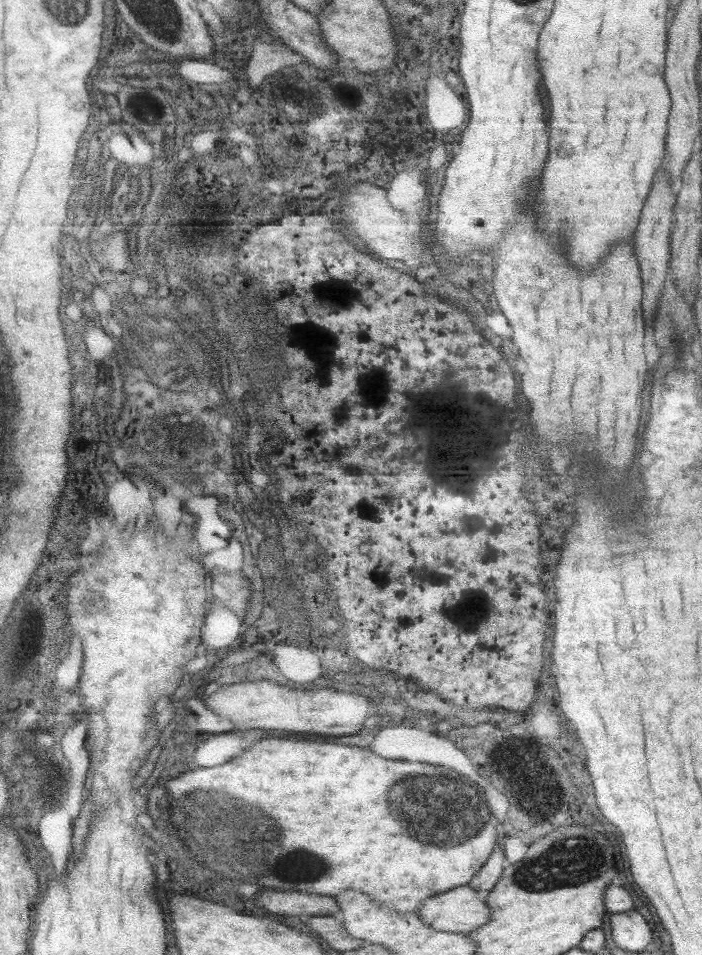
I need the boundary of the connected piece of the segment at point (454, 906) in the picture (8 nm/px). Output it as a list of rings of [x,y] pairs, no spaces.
[[[460,886],[427,898],[418,913],[431,929],[470,934],[494,919],[485,898],[486,893],[473,886]]]

